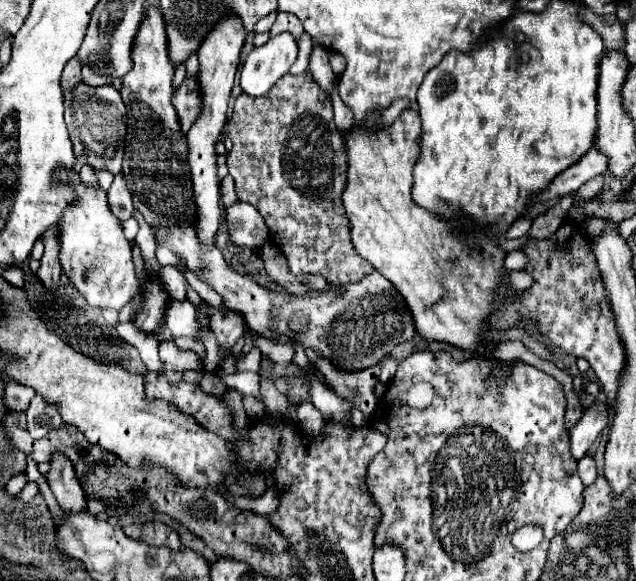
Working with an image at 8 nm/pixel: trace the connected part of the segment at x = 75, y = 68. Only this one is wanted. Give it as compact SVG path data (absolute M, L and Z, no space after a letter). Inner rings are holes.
M74 56L68 64L66 64L66 68L64 68L64 74L62 74L62 92L68 92L68 90L72 90L80 80L82 80L82 76L80 76L80 60Z

